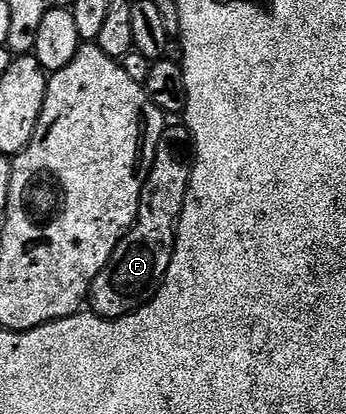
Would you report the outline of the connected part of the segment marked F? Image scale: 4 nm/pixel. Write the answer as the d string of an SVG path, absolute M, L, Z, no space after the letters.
M183 126L164 127L153 166L141 190L135 224L127 231L125 238L121 238L117 250L113 250L109 262L91 283L89 308L96 316L116 320L142 308L155 297L155 291L169 270L169 262L173 262L175 235L179 232L181 210L185 206L185 194L189 190L192 163L191 133Z

